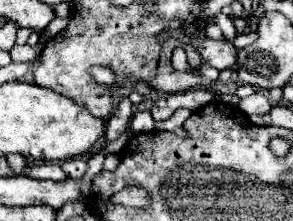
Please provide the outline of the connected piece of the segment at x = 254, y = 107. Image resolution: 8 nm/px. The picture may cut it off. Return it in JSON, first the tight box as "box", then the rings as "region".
{"box":[238,93,272,115],"region":[[[254,93],[254,95],[246,97],[246,99],[242,99],[238,103],[238,107],[246,115],[266,115],[272,109],[272,105],[270,105],[270,101],[268,101],[268,97],[264,93]]]}

